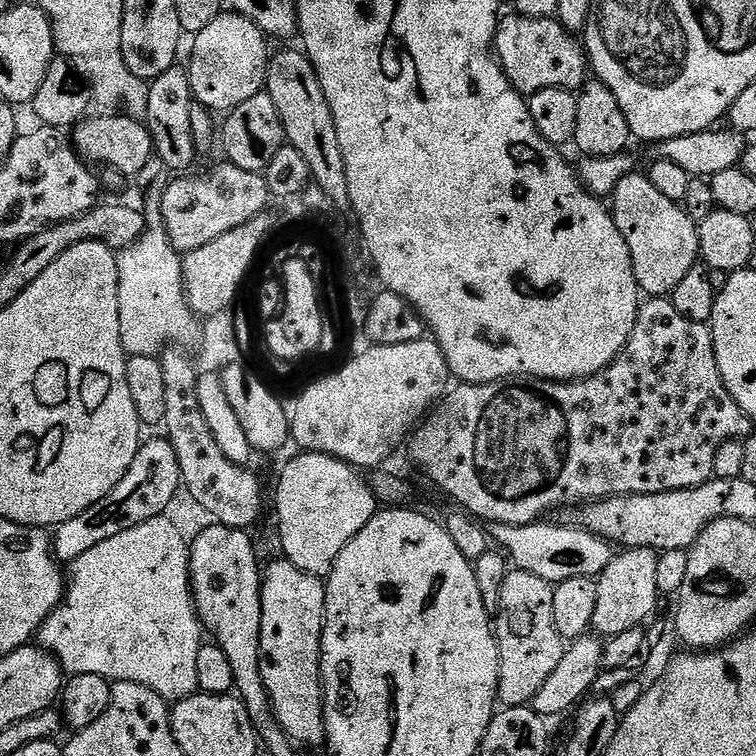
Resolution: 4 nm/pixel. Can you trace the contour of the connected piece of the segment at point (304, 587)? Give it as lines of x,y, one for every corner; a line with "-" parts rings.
279,558
262,572
260,586
260,669
262,682
272,703
272,714
280,728
292,739
293,744
305,749
316,748
325,743
326,722
324,721
324,679
320,673
320,651
326,614
325,581
309,572
298,570
287,558

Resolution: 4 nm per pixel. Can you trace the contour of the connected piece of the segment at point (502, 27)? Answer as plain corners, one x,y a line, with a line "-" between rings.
505,15
499,21
494,55
500,61
500,68
514,86
514,90
525,98
538,94
538,90
555,88
579,93
590,76
588,57
581,41
573,33
566,31
555,18
547,20
511,15

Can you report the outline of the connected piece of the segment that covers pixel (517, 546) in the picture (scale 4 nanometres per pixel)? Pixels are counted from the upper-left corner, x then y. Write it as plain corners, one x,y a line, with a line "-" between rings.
539,521
535,524
494,524
489,527
489,539
498,545
511,560
511,563
521,572
532,573
535,577
544,581
557,584
568,578
578,577
599,577
604,572
606,566
612,561
614,550
608,541
588,532
579,526
558,526
556,524
546,524
547,521

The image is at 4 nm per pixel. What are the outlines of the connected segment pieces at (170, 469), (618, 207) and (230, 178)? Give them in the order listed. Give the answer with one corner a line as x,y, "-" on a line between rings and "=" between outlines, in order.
160,436
156,440
141,443
130,470
126,472
119,484
103,500
95,504
90,510
78,514
78,518
70,518
70,522
59,525
55,529
54,555
61,565
70,566
86,550
94,550
95,546
122,534
125,530
133,529
150,518
164,515
164,512
174,498
177,490
182,486
181,468
178,466
177,454
171,443
=
629,174
618,182
610,197
610,211
618,230
622,230
622,238
626,238
626,246
630,246
630,262
634,266
634,278
638,282
641,293
648,298
668,298
690,274
692,268
697,267
700,260
700,230
697,221
690,218
683,203
665,198
648,180
647,175
=
227,162
221,164
221,168
209,176
189,175
171,181
164,197
162,214
166,230
172,236
172,244
181,254
198,250
206,246
206,242
222,238
222,234
250,222
255,216
265,215
267,208
264,207
270,201
266,178
258,172
238,170
238,166

